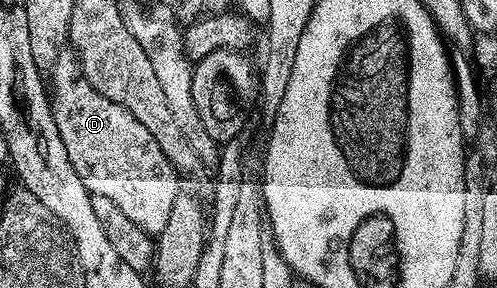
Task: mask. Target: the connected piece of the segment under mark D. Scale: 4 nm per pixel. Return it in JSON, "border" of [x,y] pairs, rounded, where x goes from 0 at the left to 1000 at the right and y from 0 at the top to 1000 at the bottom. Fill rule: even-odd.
{"border":[[[135,160],[127,167],[121,201],[113,201],[113,229],[105,253],[105,344],[101,365],[109,385],[113,410],[113,451],[121,451],[121,479],[129,479],[129,521],[137,521],[137,549],[145,563],[145,576],[153,576],[153,604],[161,604],[161,632],[169,632],[169,646],[179,660],[183,681],[207,681],[209,688],[225,688],[225,701],[233,701],[241,715],[241,729],[249,729],[249,743],[274,785],[282,785],[290,802],[316,813],[326,806],[338,785],[338,764],[346,743],[346,708],[354,701],[362,663],[362,615],[352,597],[342,556],[330,549],[330,521],[322,521],[322,507],[314,507],[314,479],[306,479],[306,465],[298,465],[298,451],[290,438],[282,438],[282,424],[274,424],[274,410],[266,410],[266,396],[258,396],[258,382],[249,382],[249,368],[241,368],[233,354],[225,354],[217,340],[209,340],[209,326],[201,326],[187,299],[181,295],[165,264],[165,236],[157,222],[157,198],[149,188],[149,170]]]}

